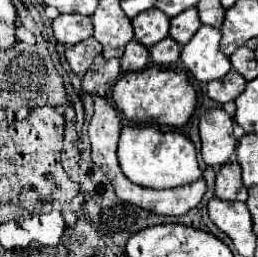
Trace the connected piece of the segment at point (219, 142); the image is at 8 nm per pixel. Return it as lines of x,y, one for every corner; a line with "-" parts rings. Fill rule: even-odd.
222,107
206,109
200,117
198,127
200,127
204,163
210,167
224,165
236,149
232,117

